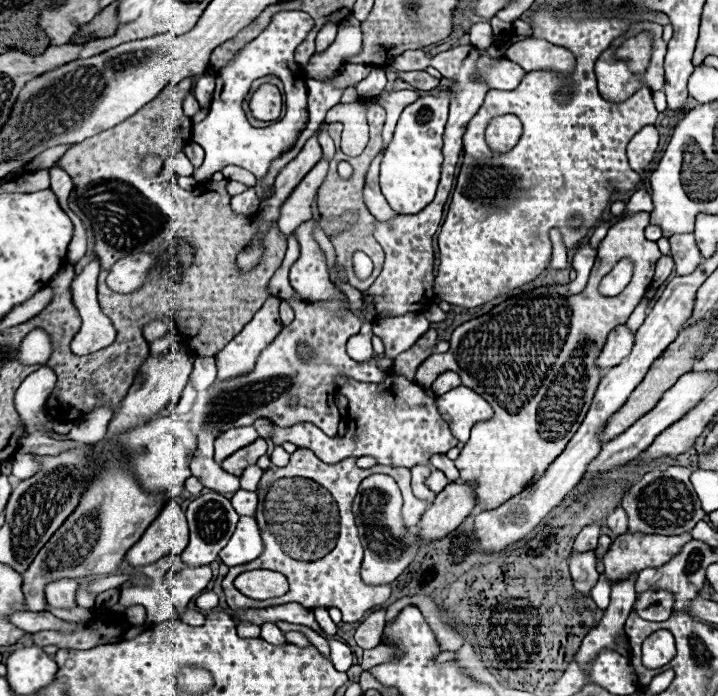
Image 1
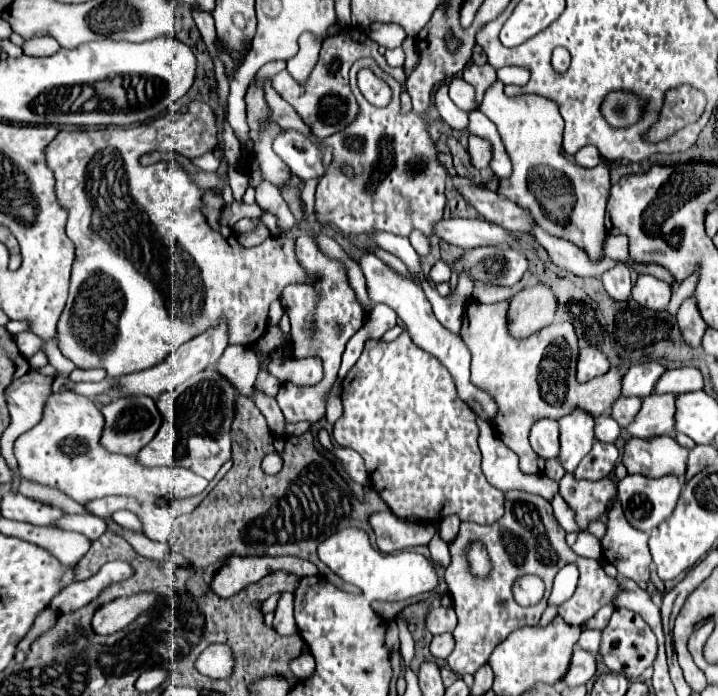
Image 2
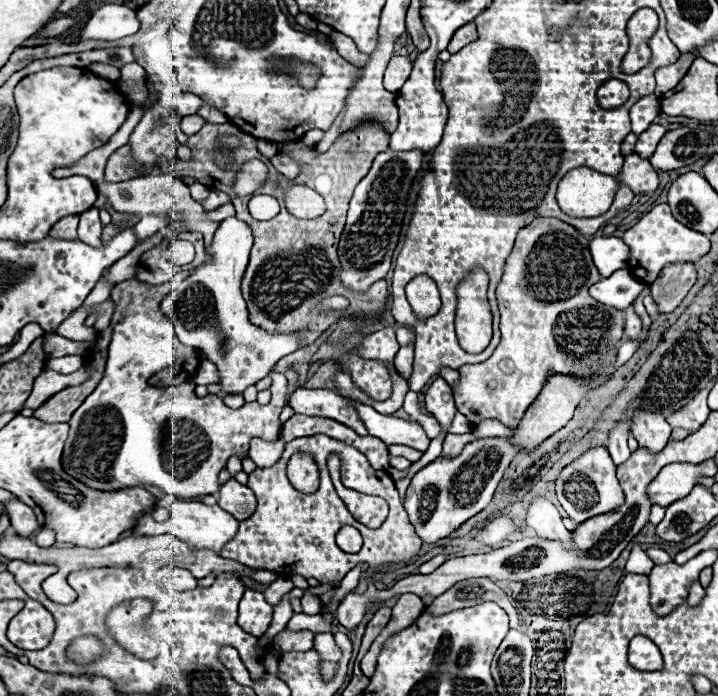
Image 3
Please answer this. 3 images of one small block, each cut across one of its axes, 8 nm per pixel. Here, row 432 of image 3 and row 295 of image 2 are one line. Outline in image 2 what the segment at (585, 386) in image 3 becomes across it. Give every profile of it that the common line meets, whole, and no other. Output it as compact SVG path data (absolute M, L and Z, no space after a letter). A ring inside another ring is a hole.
M536 284L520 290L510 298L508 306L508 332L510 336L522 340L540 332L544 326L552 324L556 314L556 296L544 286Z

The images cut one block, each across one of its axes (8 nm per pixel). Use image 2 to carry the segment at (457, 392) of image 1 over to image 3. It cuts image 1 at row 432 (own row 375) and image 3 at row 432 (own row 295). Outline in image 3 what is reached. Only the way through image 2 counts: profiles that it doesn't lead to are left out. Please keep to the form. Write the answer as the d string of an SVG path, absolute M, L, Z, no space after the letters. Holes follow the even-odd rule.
M346 398L346 400L356 408L358 416L364 422L370 436L384 440L388 446L402 444L402 446L410 446L414 450L426 452L430 438L420 428L420 424L416 424L414 420L402 420L402 418L394 418L388 414L380 414L368 404L362 404L362 402L352 400L352 398Z

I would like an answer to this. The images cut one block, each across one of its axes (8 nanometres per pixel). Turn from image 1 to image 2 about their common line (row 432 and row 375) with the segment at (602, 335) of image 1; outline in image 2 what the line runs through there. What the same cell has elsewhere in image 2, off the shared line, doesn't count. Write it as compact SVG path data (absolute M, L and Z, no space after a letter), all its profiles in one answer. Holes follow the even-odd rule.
M472 300L466 308L460 336L472 352L472 384L488 392L498 406L498 414L494 418L498 436L520 456L522 470L536 474L540 472L538 456L532 452L528 442L532 424L542 418L560 420L576 408L592 416L600 416L612 408L616 400L616 386L612 386L612 390L602 390L600 396L600 390L596 390L598 386L580 384L576 380L578 344L570 322L550 324L526 340L516 340L508 336L506 310L508 302L482 304Z

